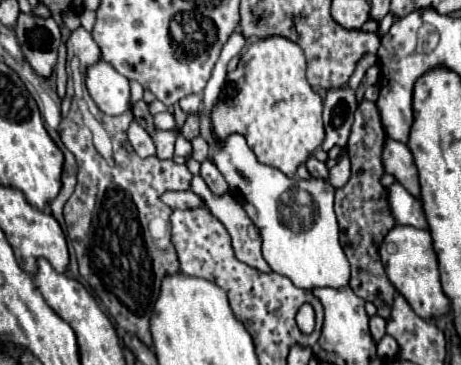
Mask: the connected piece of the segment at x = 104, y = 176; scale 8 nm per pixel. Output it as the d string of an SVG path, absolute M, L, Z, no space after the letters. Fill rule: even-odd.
M69 86L65 100L61 102L61 124L59 134L67 150L73 152L77 160L77 186L71 198L67 200L63 214L67 224L67 234L75 248L77 264L81 276L95 290L97 298L103 304L103 310L115 318L115 322L151 346L149 332L149 314L151 306L159 294L159 282L165 274L179 270L179 260L171 236L155 238L149 232L149 222L161 218L169 222L171 208L163 206L159 196L169 190L189 190L193 174L187 166L179 166L173 160L159 160L155 156L141 158L131 150L127 142L127 126L133 120L133 114L107 116L85 92L85 102L89 112L103 124L113 142L115 168L111 170L105 160L97 154L91 142L91 130L85 126L83 116L77 108L73 88ZM115 182L117 186L111 186Z

